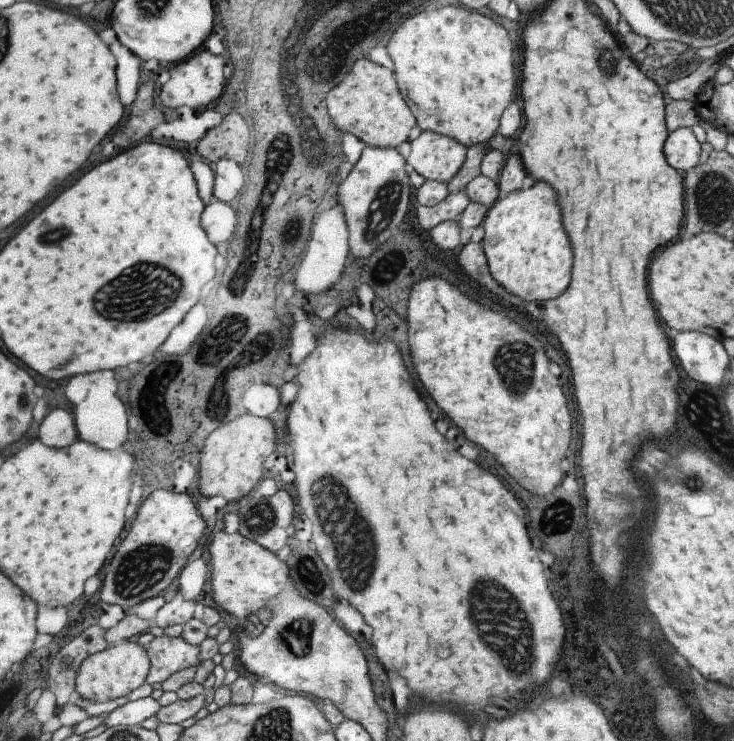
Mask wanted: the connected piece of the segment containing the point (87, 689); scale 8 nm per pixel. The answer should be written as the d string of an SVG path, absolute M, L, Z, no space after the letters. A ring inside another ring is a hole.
M125 641L83 661L76 676L76 695L94 703L108 703L143 686L151 670L152 660L147 650L135 642Z

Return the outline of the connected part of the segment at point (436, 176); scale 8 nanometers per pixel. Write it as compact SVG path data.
M424 131L412 142L407 163L425 180L448 183L464 166L468 150L458 140Z

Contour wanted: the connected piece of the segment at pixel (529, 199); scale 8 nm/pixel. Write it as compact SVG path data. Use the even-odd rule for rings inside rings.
M549 184L500 198L488 212L481 244L493 278L511 294L529 302L543 302L561 296L571 282L573 248L561 222L557 194Z

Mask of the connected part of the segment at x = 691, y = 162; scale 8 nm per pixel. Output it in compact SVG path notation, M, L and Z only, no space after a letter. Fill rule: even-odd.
M681 127L667 136L663 144L663 156L667 164L679 172L692 169L697 165L701 146L695 139L691 129Z

